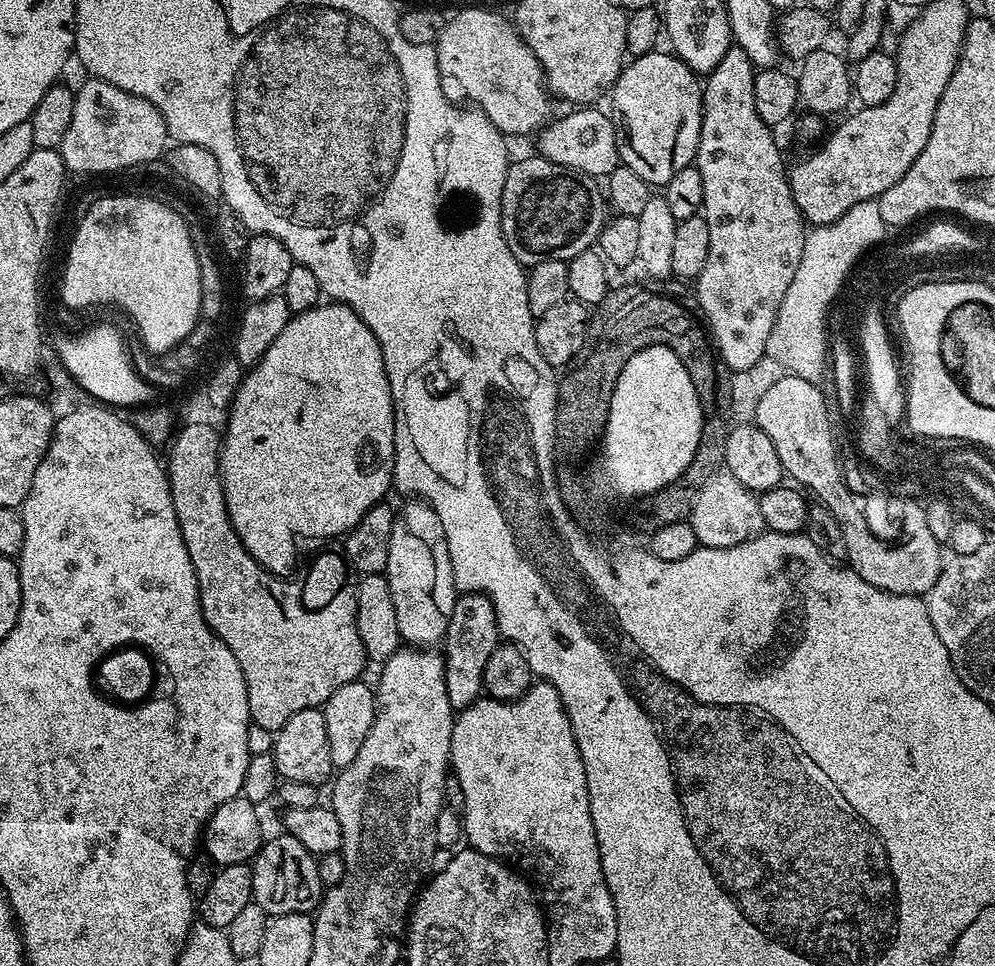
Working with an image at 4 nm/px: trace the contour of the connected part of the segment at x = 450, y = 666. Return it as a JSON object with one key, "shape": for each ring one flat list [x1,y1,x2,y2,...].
{"shape":[[466,592,457,595,454,610,451,611,450,622,445,630,442,641,442,655,444,658,444,673,446,674,446,698,450,698,453,710,469,708,475,700,481,699,484,692,484,667,494,654,497,644,501,643,500,627,496,621,496,611,490,598,482,592]]}

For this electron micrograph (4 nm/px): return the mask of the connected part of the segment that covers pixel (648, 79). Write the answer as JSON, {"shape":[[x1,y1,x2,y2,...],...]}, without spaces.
{"shape":[[657,50,629,59,610,89,611,96,610,116,614,124,616,120,614,139,620,147,620,163,623,167,634,170,634,174,638,174,638,178,647,184,663,186,670,182,670,178,674,178,674,174,678,174,678,170,689,167,695,161,702,130,704,97,697,73,690,71,679,56,668,50]]}

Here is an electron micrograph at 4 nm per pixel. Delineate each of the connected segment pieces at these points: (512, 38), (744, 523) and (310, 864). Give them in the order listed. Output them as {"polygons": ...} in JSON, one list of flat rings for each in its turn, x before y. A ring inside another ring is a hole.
{"polygons":[[[464,8,445,19,444,28,434,47,441,77,445,81,453,80,473,100,469,101,483,112,486,118,490,118,490,122,494,122,494,126,499,132,503,132,505,137,531,137,553,119,554,100,546,87,542,66,530,46,526,46,526,42,516,31,515,23,509,17,507,20,502,13,491,12,488,8]],[[720,470,717,476,703,481,700,497,692,504,690,523,697,545,705,548,729,548,746,542,750,537,765,531,764,519,757,493,751,492,738,478]],[[287,834,279,835,273,840,265,839,251,861,253,901,268,918,299,912,315,913,326,888,318,874,317,857,306,850,298,838]]]}

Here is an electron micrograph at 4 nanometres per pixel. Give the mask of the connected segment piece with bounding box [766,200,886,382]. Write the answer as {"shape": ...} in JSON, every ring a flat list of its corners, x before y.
{"shape":[[876,200,858,202,858,206,850,206,842,218,829,224,817,224,805,235,802,258,798,262,798,270,794,270,794,279,790,281,790,290,786,290,786,298,782,298,782,306,776,315,774,330,768,339,766,356,776,360,785,373,798,378,819,381,823,375,822,362,825,361,824,336,821,336,821,317,824,315,824,305,828,305,829,297,836,292,840,276,848,268,854,256,863,257,866,248,872,248,886,233,886,226,882,222,882,214,878,210]]}

